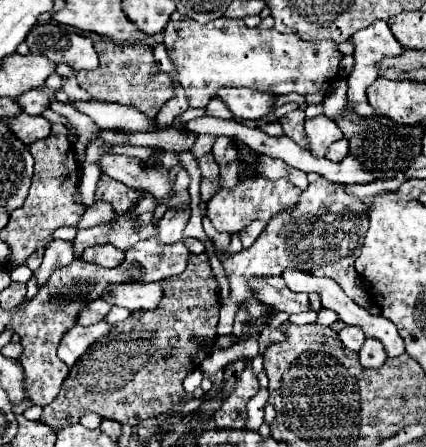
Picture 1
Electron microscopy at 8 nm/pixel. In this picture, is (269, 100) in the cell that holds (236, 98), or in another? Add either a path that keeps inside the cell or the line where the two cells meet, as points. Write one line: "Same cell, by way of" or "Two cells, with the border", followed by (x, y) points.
Same cell, by way of (251, 100)

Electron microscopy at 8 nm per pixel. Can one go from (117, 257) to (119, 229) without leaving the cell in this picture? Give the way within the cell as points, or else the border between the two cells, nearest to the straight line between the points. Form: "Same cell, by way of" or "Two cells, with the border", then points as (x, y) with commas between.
Two cells, with the border (82, 258), (83, 251), (85, 251), (87, 247), (103, 246), (106, 244), (111, 244), (112, 246), (118, 247), (121, 251), (125, 252)

